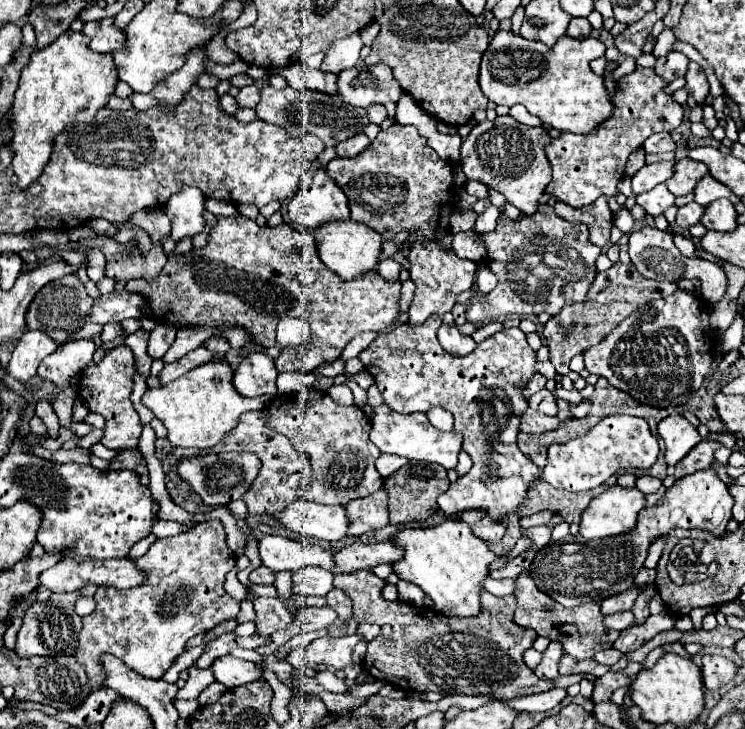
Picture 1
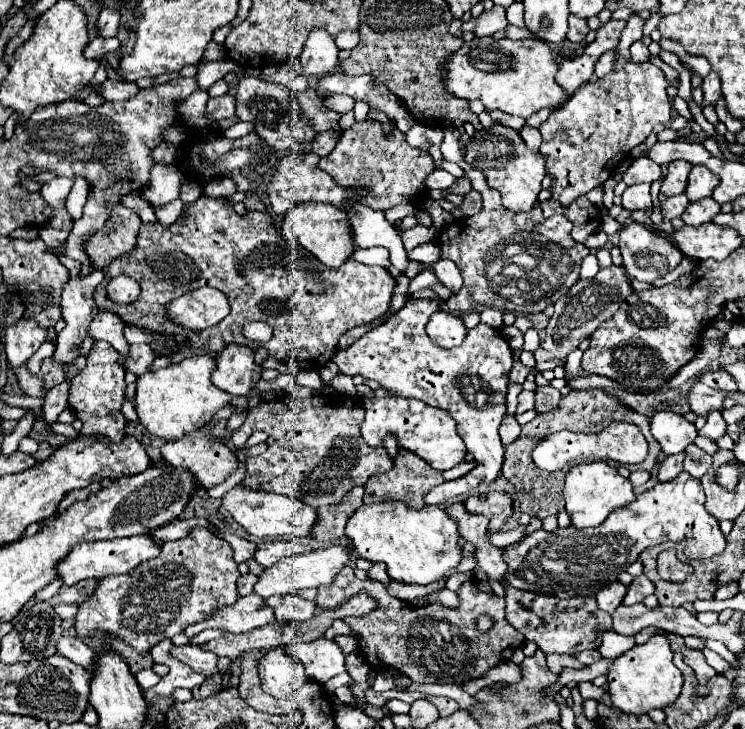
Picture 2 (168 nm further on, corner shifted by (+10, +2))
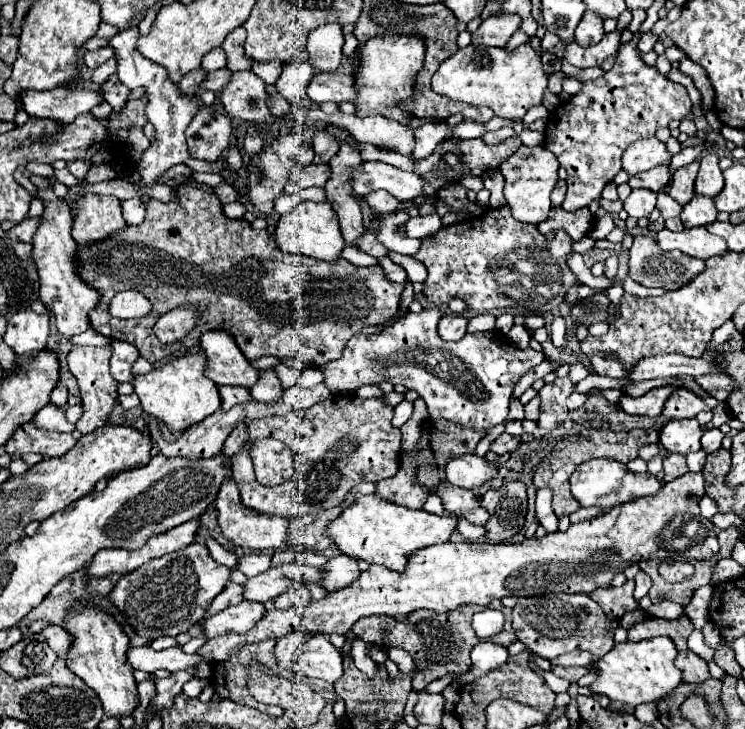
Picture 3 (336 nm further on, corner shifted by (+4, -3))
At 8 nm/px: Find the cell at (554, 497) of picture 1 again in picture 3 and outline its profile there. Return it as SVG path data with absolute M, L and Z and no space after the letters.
M583 428L581 434L577 436L569 436L563 438L561 442L555 444L553 452L541 462L541 466L535 472L533 482L537 482L537 486L551 486L553 488L553 512L557 518L569 516L579 508L579 502L575 502L575 498L571 498L569 492L569 478L575 472L575 468L591 458L611 458L617 462L627 464L629 460L637 458L637 450L645 444L657 444L659 436L653 430L629 430L629 432L611 432L611 430L593 430L593 428Z

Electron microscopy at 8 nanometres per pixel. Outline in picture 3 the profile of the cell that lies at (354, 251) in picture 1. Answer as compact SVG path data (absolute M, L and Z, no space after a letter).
M299 202L291 212L279 218L277 230L275 230L275 242L279 250L289 254L301 254L311 256L317 260L337 260L345 242L339 234L339 220L337 214L331 210L331 204L327 202Z

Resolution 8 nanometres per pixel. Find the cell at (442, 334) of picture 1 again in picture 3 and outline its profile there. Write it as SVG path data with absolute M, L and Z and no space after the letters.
M447 314L439 320L439 336L449 342L457 342L467 332L467 318L461 314Z

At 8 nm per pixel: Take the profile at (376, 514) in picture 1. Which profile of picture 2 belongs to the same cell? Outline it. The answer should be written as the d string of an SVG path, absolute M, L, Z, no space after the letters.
M353 487L337 505L317 509L319 523L313 527L311 535L327 545L341 541L345 535L345 521L353 515L353 511L357 511L363 505L363 495L363 487Z

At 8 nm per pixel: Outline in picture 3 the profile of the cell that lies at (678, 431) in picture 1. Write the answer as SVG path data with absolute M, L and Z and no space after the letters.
M695 418L693 420L669 420L661 428L659 442L663 444L665 450L685 456L689 452L701 450L701 442L699 442L701 436L703 432Z

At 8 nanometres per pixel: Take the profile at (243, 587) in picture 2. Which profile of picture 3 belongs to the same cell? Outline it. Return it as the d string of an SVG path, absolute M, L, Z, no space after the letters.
M227 584L225 590L223 590L221 594L217 594L217 596L215 596L215 602L211 602L211 606L207 608L207 614L203 616L203 622L205 622L207 618L215 616L217 612L225 610L225 608L239 604L241 600L243 600L243 586L239 586L239 584Z

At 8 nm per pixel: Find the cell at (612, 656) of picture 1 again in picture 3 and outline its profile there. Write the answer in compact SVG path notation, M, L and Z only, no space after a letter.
M575 650L571 654L563 654L551 660L551 664L561 664L561 666L591 666L591 662L593 662L593 656L583 650Z

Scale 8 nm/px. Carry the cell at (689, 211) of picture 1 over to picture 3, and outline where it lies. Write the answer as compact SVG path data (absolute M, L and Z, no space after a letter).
M659 192L657 194L657 210L661 212L663 218L675 218L681 214L683 206L679 202L675 202L667 192Z

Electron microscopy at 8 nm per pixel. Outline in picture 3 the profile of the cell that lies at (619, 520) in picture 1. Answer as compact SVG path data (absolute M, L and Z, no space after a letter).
M589 460L589 462L581 464L571 476L571 494L579 500L579 504L581 506L599 506L603 510L623 504L629 498L653 496L659 488L661 488L661 482L653 474L649 474L649 472L635 474L617 460Z

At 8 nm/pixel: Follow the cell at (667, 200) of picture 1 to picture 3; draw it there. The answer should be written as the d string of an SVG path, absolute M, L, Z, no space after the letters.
M633 190L631 196L623 202L623 208L633 218L645 218L655 208L655 192L651 192L651 190Z

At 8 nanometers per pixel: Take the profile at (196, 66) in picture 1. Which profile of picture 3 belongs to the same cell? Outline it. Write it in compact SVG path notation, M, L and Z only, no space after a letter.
M21 90L21 108L31 118L51 118L59 124L75 120L79 114L87 114L93 106L103 102L103 96L93 90Z

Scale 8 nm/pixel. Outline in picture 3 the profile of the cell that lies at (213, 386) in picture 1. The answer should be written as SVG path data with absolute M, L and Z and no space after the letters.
M185 354L175 360L167 360L165 364L157 364L151 372L139 374L133 378L135 394L141 400L143 412L149 412L159 422L175 430L185 430L201 420L205 420L209 414L219 410L221 398L217 392L217 384L211 382L205 374L205 356L203 354Z

